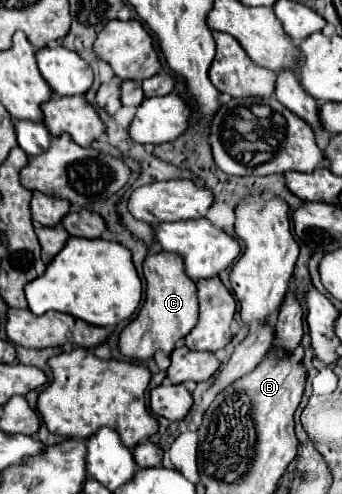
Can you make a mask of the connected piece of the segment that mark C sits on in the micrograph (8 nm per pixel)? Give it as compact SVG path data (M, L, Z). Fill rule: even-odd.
M155 253L145 257L145 303L137 317L119 335L119 353L129 359L153 359L157 351L169 355L175 343L197 325L195 283L183 273L183 261L173 253Z

